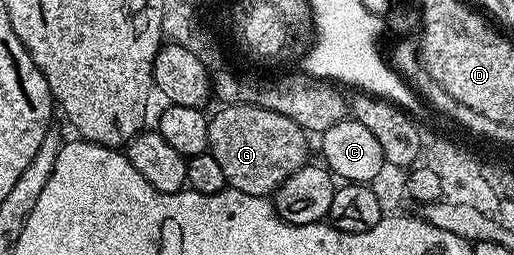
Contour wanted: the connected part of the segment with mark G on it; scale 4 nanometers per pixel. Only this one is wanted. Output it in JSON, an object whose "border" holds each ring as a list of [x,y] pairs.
{"border":[[[233,103],[220,106],[218,109],[220,111],[215,116],[213,114],[210,116],[207,125],[209,129],[207,145],[211,155],[217,157],[221,170],[225,172],[228,187],[237,189],[241,193],[267,197],[308,162],[308,132],[297,126],[282,110],[270,111],[264,107],[256,107],[254,103]]]}

